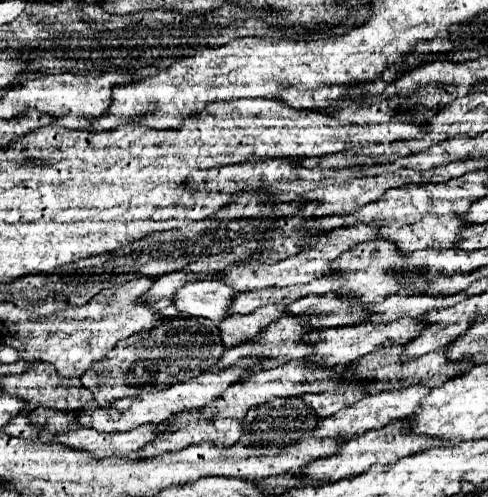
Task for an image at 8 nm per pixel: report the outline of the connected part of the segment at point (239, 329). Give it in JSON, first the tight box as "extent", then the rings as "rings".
{"extent":[220,304,288,346],"rings":[[[268,304],[268,306],[262,306],[258,310],[254,310],[252,314],[246,314],[246,316],[240,316],[240,314],[234,314],[234,316],[228,316],[226,320],[220,322],[220,338],[224,342],[224,346],[236,346],[240,342],[248,342],[256,336],[260,336],[272,322],[280,320],[284,314],[288,314],[284,310],[286,304]]]}

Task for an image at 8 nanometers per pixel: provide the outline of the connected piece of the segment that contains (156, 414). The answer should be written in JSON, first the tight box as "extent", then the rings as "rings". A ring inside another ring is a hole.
{"extent":[78,358,268,432],"rings":[[[242,358],[240,364],[236,366],[228,366],[228,370],[216,370],[216,372],[204,372],[188,382],[176,382],[176,386],[166,386],[164,390],[156,390],[156,392],[142,392],[138,390],[134,396],[116,400],[110,406],[90,406],[90,408],[82,408],[78,412],[78,422],[86,428],[96,428],[100,432],[120,432],[120,430],[132,430],[140,424],[148,424],[148,422],[166,422],[172,416],[186,412],[186,410],[194,410],[200,406],[206,406],[208,402],[216,400],[228,386],[232,386],[234,382],[238,382],[240,378],[254,374],[256,370],[264,368],[268,358]]]}

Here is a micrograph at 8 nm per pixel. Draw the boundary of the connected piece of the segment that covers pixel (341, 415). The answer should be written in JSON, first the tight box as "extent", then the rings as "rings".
{"extent":[314,386,430,438],"rings":[[[408,386],[404,390],[386,390],[386,392],[378,392],[378,394],[368,394],[364,396],[360,402],[328,416],[328,418],[320,418],[314,434],[318,438],[328,438],[328,436],[342,436],[342,438],[350,438],[356,434],[364,434],[368,430],[374,428],[382,428],[392,420],[398,418],[408,418],[408,414],[412,414],[412,410],[416,410],[416,406],[420,406],[420,402],[430,394],[428,386]]]}

